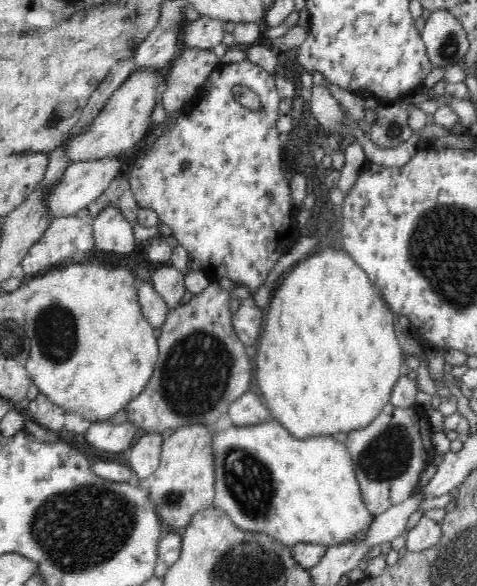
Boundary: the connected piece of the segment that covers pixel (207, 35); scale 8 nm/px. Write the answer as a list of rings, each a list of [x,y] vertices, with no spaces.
[[[200,16],[195,21],[182,24],[182,38],[185,46],[200,49],[212,49],[222,43],[224,36],[224,22],[218,19]]]

